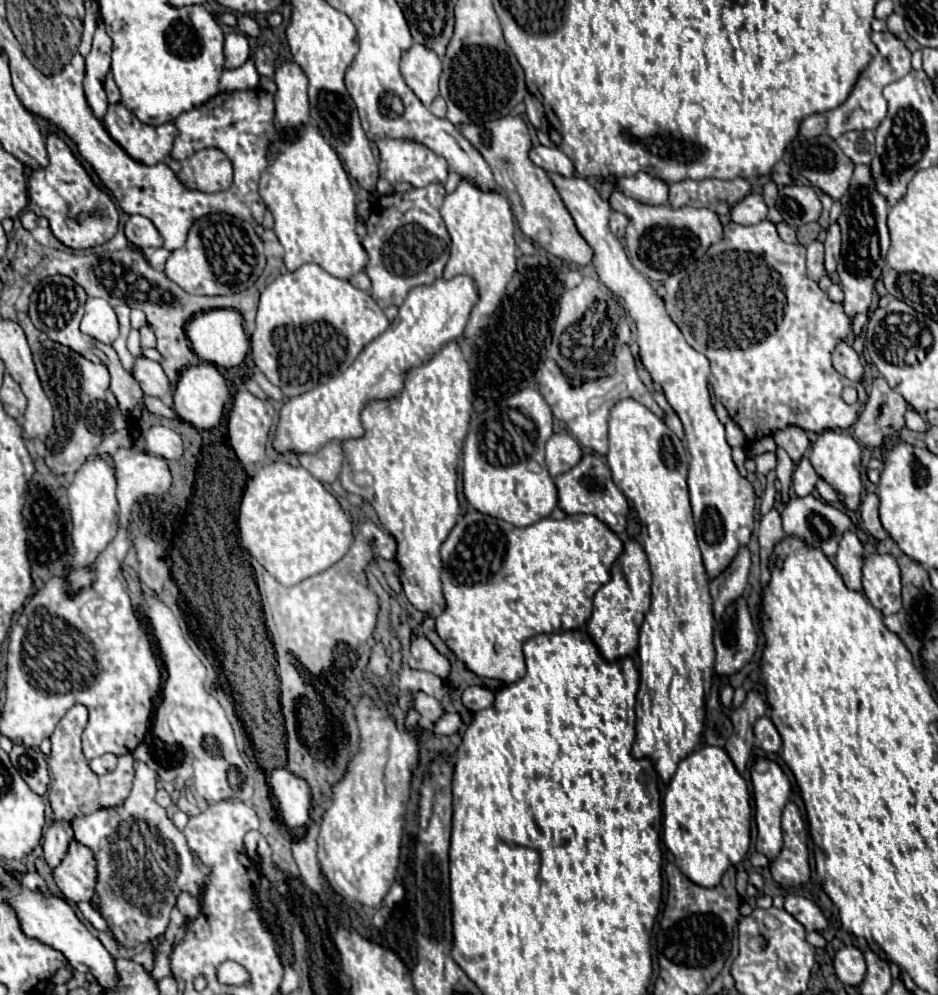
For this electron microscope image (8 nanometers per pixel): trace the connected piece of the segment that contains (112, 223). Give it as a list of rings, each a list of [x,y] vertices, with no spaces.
[[[48,134],[46,150],[48,166],[34,170],[28,180],[28,208],[38,218],[46,218],[52,234],[68,248],[92,248],[108,242],[116,234],[120,218],[112,198],[92,182],[90,174],[60,136]]]

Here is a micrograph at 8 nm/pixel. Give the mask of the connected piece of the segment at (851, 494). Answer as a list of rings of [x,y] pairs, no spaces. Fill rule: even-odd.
[[[824,430],[822,434],[818,434],[818,440],[812,444],[810,448],[810,464],[814,466],[816,474],[826,480],[830,486],[834,486],[844,498],[848,508],[854,512],[860,504],[860,492],[862,492],[862,484],[860,484],[860,458],[862,458],[862,450],[860,444],[844,432],[836,432],[836,430]]]

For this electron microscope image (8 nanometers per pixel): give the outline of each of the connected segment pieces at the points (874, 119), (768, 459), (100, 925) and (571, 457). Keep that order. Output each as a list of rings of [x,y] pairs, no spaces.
[[[872,32],[872,42],[878,46],[878,54],[860,72],[846,102],[842,102],[840,106],[836,106],[824,114],[826,116],[826,134],[830,134],[832,138],[840,138],[848,130],[876,130],[880,126],[880,122],[886,118],[886,100],[882,96],[882,88],[890,82],[896,82],[898,78],[906,76],[912,70],[910,50],[894,34]]]
[[[766,452],[760,458],[756,458],[756,466],[758,466],[760,474],[768,474],[770,470],[774,470],[776,468],[776,456],[774,456],[774,452]]]
[[[82,902],[82,904],[78,904],[78,910],[82,912],[82,916],[98,930],[98,932],[104,932],[104,934],[110,934],[110,928],[106,926],[106,920],[92,908],[92,906],[88,906],[86,902]]]
[[[560,430],[560,432],[552,434],[552,438],[546,442],[546,456],[544,458],[546,458],[548,472],[554,478],[578,464],[578,460],[582,458],[582,448],[570,434]]]

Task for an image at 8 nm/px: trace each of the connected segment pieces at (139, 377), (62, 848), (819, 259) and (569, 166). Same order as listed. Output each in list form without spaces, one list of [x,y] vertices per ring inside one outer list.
[[[146,356],[134,358],[132,376],[140,384],[140,388],[150,396],[162,398],[166,392],[170,392],[170,382],[168,382],[162,366]]]
[[[52,820],[46,828],[46,834],[44,834],[44,848],[46,848],[46,862],[54,868],[62,854],[66,852],[66,846],[68,842],[74,838],[74,832],[72,832],[72,826],[68,822],[62,822],[62,820]]]
[[[814,240],[812,244],[806,246],[806,268],[808,268],[808,278],[810,280],[820,280],[824,276],[824,248],[820,240]]]
[[[536,146],[530,150],[530,160],[540,166],[544,172],[552,174],[562,174],[564,178],[574,176],[574,164],[570,158],[560,150],[560,148],[546,148],[546,146]]]

